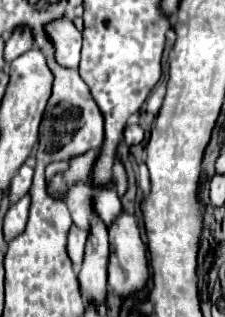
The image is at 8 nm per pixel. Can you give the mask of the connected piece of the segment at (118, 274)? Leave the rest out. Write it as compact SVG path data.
M122 212L114 224L108 230L110 236L110 264L108 264L108 286L114 294L118 294L122 300L126 300L132 294L138 294L146 288L146 282L150 278L148 270L148 256L146 256L146 244L140 238L138 222L134 216Z

